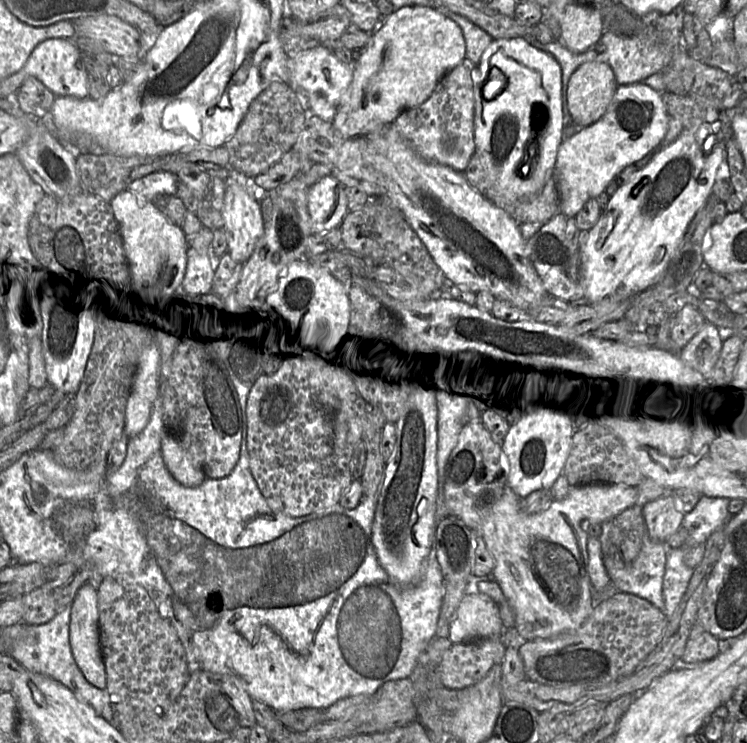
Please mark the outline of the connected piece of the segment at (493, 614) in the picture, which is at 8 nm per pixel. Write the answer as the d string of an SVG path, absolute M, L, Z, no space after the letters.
M482 592L467 593L449 629L452 643L500 636L502 621L494 601Z

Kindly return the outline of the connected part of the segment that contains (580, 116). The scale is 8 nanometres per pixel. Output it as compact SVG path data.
M591 61L580 65L572 74L567 90L573 123L583 128L598 121L606 113L617 87L608 64Z

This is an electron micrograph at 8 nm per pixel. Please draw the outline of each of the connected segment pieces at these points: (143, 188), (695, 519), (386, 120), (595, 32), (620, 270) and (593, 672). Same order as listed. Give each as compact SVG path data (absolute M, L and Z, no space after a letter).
M168 171L150 173L133 181L127 190L155 201L160 195L177 195L179 180L177 174Z
M701 495L696 506L684 513L682 525L689 532L685 547L704 543L714 531L725 525L730 517L729 500L725 497Z
M405 6L396 10L383 24L378 25L365 49L353 49L352 51L360 51L361 55L353 65L354 72L352 82L342 95L337 113L332 122L335 130L345 139L369 136L378 131L384 130L390 126L403 111L414 108L426 101L436 88L439 80L465 59L466 44L462 29L455 21L448 17L444 9L430 8L427 6Z
M583 3L566 6L561 41L569 50L581 53L594 48L603 32L604 20L600 8Z
M729 114L728 124L721 121L704 122L696 133L694 128L683 128L672 144L657 153L612 196L594 227L585 234L584 242L579 247L581 282L587 303L634 298L659 281L680 246L689 224L712 194L717 171L726 159L730 116Z
M618 591L596 602L587 620L577 629L548 638L536 638L522 644L518 653L528 680L553 687L598 687L632 671L657 645L666 625L666 615L637 595Z

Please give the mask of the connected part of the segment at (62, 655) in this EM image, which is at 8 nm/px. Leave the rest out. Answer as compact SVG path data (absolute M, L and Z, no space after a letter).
M68 605L63 610L59 610L48 622L28 625L10 648L10 655L28 671L43 674L63 684L90 705L99 716L112 723L113 715L106 690L93 686L85 679L72 655L69 642L70 611L71 605Z

